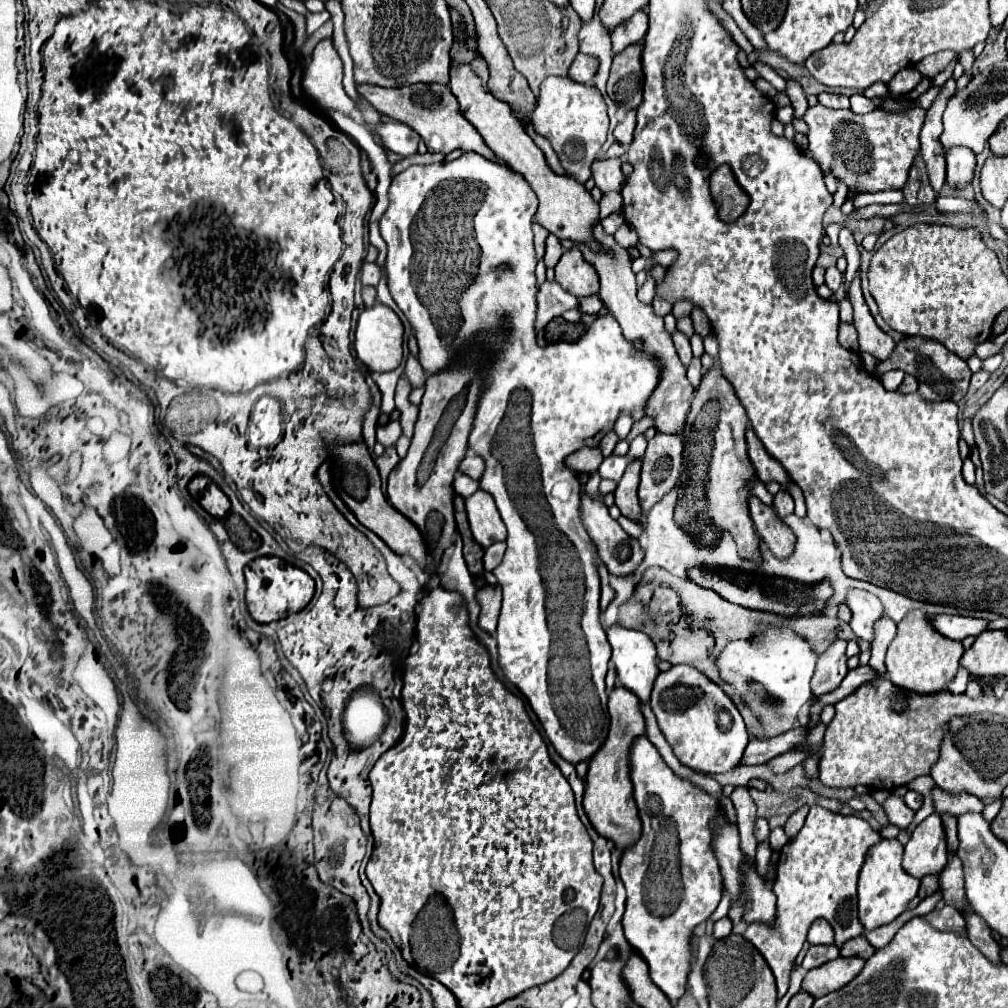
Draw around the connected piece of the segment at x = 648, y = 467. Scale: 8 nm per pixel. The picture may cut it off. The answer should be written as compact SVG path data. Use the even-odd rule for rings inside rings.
M658 432L648 440L642 458L642 480L638 498L642 512L648 512L666 492L670 492L682 472L682 436Z

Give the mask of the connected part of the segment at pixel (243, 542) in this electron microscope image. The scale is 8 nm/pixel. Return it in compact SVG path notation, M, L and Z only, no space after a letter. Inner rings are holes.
M228 512L224 518L224 526L230 534L230 540L240 548L240 550L258 550L262 546L262 538L256 530L252 530L246 520L236 514L236 512Z

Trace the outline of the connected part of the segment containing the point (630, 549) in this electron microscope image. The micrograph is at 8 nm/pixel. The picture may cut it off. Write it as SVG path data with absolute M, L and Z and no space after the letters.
M582 492L582 506L580 506L580 518L584 522L584 528L588 530L588 536L592 538L592 542L596 544L598 548L598 556L600 560L606 564L608 572L610 574L630 574L634 572L634 568L642 562L644 558L644 552L642 552L642 546L636 538L624 534L622 526L608 514L608 506L604 504L602 500L602 494L598 494L596 498L594 496L588 496L586 492Z

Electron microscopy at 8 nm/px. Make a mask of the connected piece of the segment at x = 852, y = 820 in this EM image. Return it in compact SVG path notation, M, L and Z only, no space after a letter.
M812 806L804 828L780 850L780 858L776 862L776 880L772 886L778 898L776 926L768 928L764 924L754 924L744 932L744 938L748 938L748 942L758 948L758 952L772 968L776 976L778 998L782 998L788 990L792 964L816 918L830 922L834 928L834 944L838 948L850 938L864 934L864 926L858 920L856 882L868 848L878 840L880 834L874 832L866 820Z

